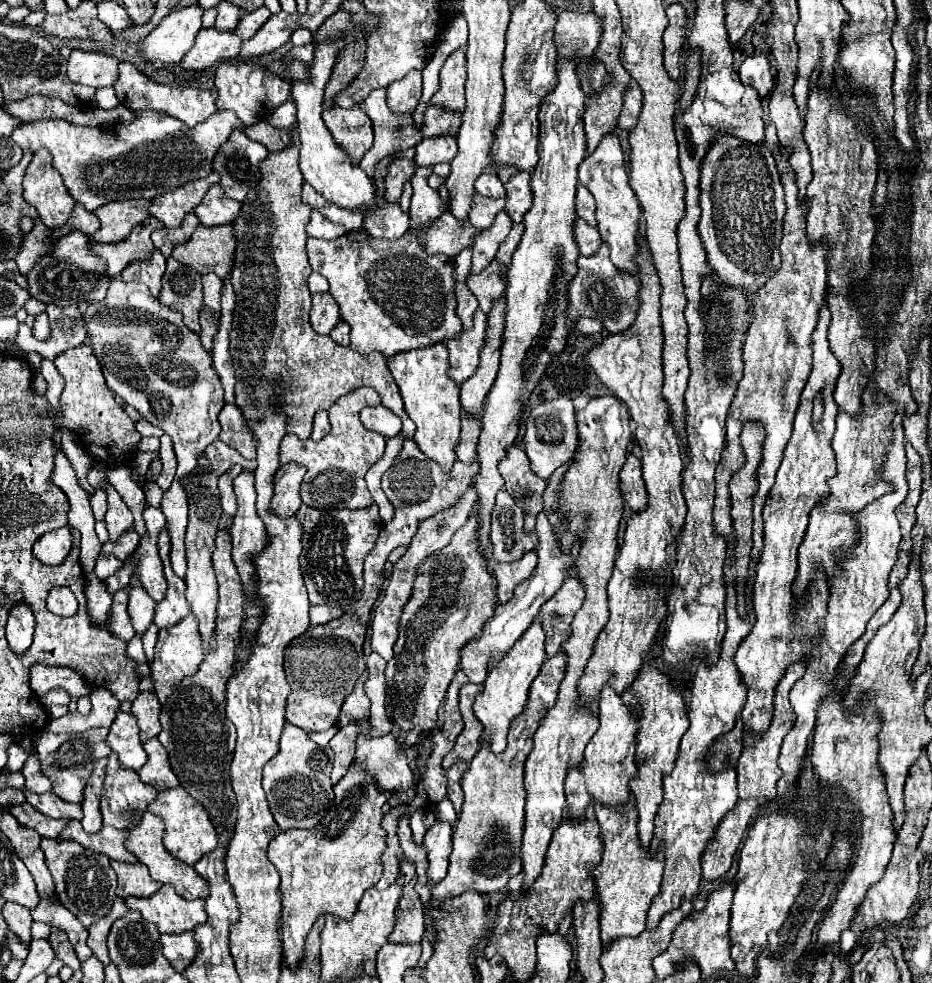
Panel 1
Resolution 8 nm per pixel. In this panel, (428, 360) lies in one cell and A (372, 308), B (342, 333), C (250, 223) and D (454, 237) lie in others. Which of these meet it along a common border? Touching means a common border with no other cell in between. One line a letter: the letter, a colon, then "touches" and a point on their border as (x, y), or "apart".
A: touches (414, 349)
B: apart
C: touches (401, 397)
D: apart

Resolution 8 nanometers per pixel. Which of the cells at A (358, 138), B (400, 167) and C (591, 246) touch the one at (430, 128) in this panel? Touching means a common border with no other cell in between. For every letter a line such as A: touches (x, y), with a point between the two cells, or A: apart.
A: apart
B: apart
C: apart

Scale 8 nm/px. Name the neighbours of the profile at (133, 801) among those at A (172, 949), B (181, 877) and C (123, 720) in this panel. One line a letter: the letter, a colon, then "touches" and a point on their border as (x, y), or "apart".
A: apart
B: touches (132, 817)
C: touches (120, 763)

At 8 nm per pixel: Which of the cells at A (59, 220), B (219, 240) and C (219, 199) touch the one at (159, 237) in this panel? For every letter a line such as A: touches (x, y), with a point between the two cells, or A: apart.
A: apart
B: touches (186, 241)
C: touches (196, 217)

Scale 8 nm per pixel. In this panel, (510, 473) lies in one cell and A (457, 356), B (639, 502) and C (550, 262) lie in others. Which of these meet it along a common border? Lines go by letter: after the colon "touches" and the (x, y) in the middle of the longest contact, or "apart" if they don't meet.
A: apart
B: apart
C: touches (498, 465)

